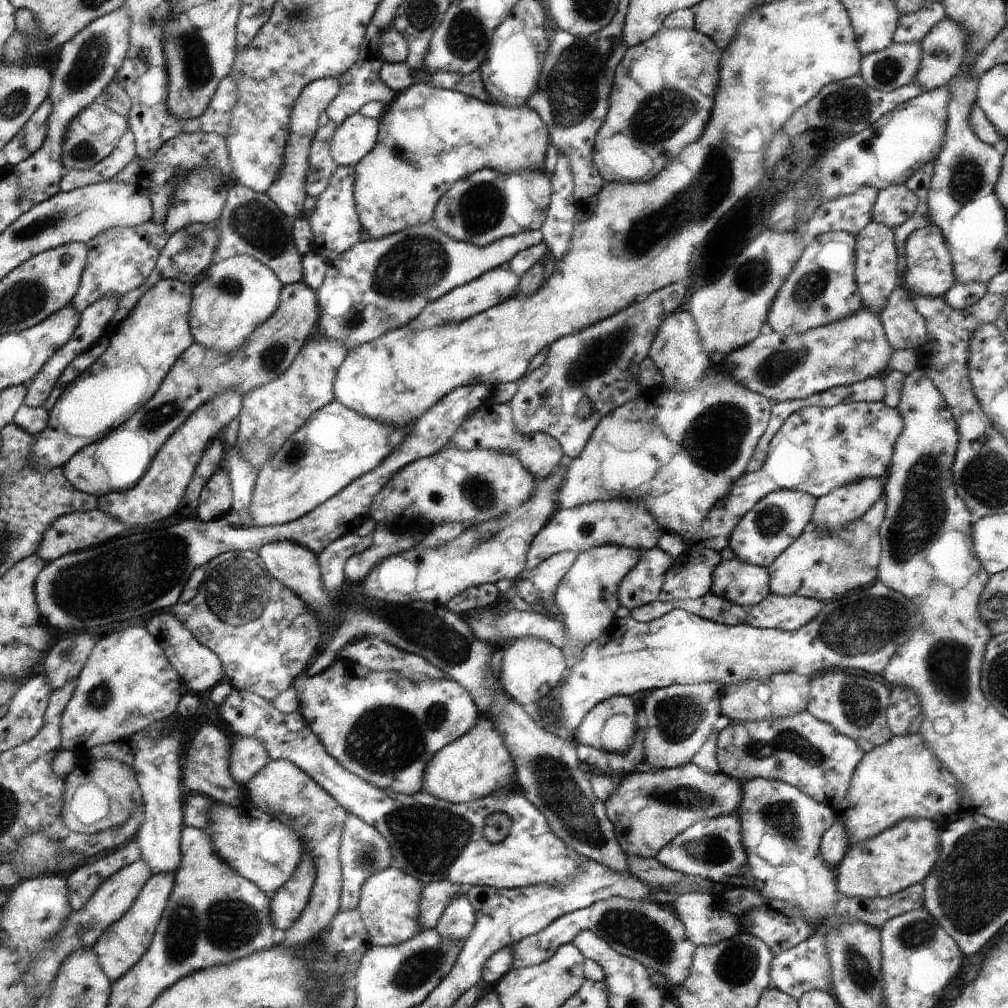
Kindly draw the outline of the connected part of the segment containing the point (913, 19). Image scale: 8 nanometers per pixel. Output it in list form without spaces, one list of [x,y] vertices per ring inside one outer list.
[[[941,2],[927,3],[918,12],[900,15],[893,42],[921,44],[924,34],[929,33],[944,18],[945,8]]]

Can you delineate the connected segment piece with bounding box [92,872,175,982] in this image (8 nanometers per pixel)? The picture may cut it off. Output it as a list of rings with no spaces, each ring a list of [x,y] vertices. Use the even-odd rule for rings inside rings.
[[[154,873],[152,879],[144,886],[137,900],[133,902],[132,908],[126,912],[120,921],[114,922],[98,938],[92,946],[96,952],[99,962],[110,982],[117,981],[123,977],[144,956],[150,942],[155,935],[157,922],[168,902],[173,882],[174,873]]]

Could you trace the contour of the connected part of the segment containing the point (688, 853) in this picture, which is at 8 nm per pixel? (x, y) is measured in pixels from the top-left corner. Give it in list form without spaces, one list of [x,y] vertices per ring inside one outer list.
[[[737,814],[714,815],[689,826],[684,833],[674,837],[655,858],[662,866],[683,875],[712,881],[725,888],[754,889],[756,879],[749,865],[748,852],[744,847],[744,826]]]

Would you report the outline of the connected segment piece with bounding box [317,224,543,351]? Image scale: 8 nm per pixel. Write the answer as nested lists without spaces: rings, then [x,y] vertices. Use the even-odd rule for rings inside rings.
[[[413,226],[381,239],[360,240],[344,255],[328,263],[317,298],[320,300],[320,322],[318,332],[329,339],[334,339],[345,346],[345,349],[356,349],[357,346],[376,341],[394,329],[400,329],[413,321],[429,302],[450,293],[452,290],[476,281],[478,277],[508,265],[523,250],[540,245],[543,234],[538,230],[523,230],[521,233],[501,238],[492,245],[476,248],[473,244],[456,242],[450,236],[442,234],[436,226]]]

